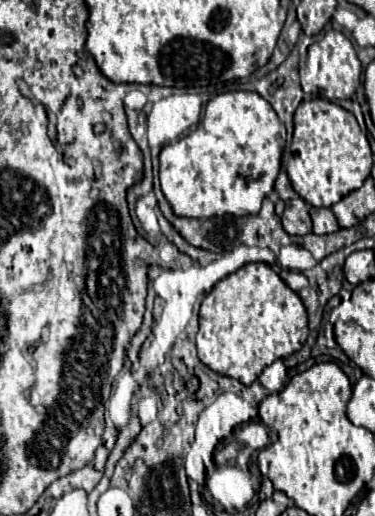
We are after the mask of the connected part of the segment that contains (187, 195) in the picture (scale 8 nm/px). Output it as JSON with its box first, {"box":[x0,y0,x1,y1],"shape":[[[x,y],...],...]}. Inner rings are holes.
{"box":[160,90,286,218],"shape":[[[234,90],[214,96],[206,110],[204,118],[194,132],[180,138],[180,142],[168,144],[160,152],[160,184],[162,192],[168,198],[176,214],[188,218],[212,218],[224,214],[256,214],[262,200],[274,190],[274,180],[280,170],[280,158],[286,144],[286,128],[278,120],[270,102],[264,100],[258,92]]]}

